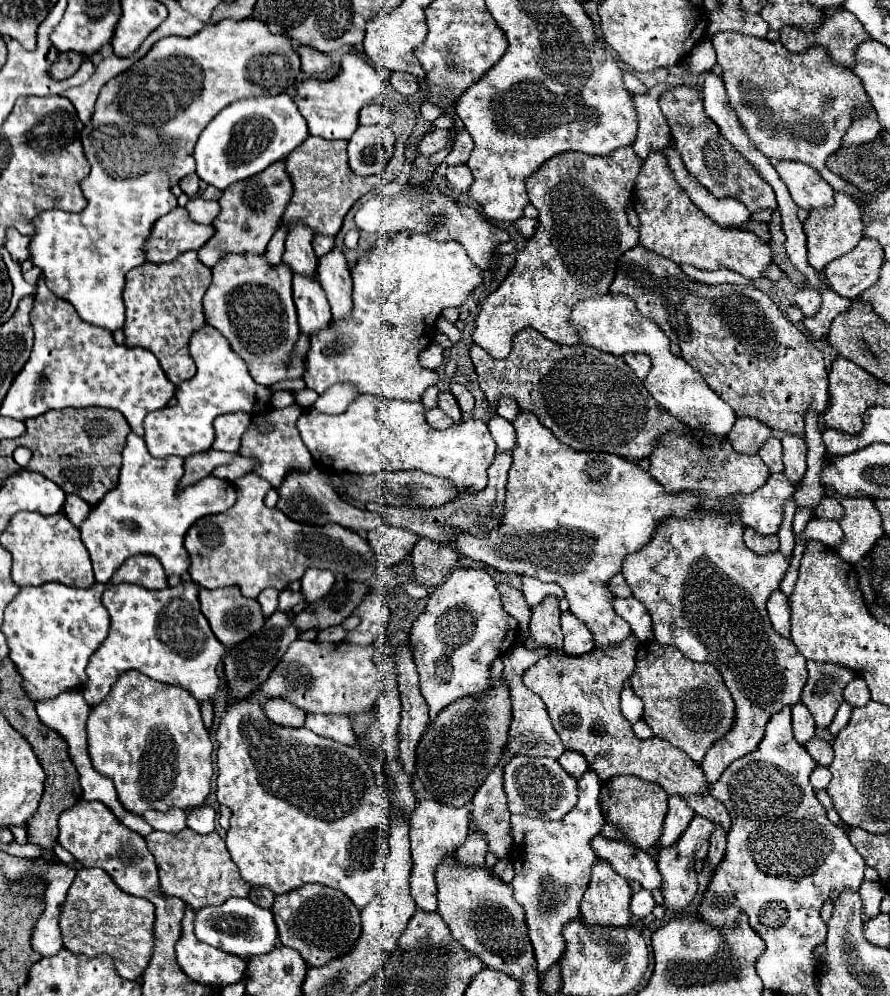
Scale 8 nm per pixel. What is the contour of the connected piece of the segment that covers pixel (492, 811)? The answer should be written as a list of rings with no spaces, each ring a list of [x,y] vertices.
[[[508,758],[500,760],[472,798],[474,832],[482,832],[482,836],[486,836],[488,852],[494,852],[498,860],[510,858],[512,850],[510,810],[506,806],[506,794],[502,788],[502,768],[506,760]]]

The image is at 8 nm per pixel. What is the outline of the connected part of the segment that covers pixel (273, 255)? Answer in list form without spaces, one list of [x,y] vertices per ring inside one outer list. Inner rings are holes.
[[[308,136],[304,144],[300,144],[290,156],[286,158],[286,172],[292,180],[294,194],[290,198],[290,204],[282,216],[280,228],[274,232],[272,240],[268,242],[268,248],[264,252],[264,258],[270,266],[278,266],[282,262],[284,254],[284,240],[290,232],[290,224],[302,222],[314,230],[314,234],[322,236],[336,236],[342,228],[342,220],[352,208],[352,204],[378,186],[376,176],[358,176],[356,172],[350,172],[348,156],[346,156],[346,140],[324,140],[318,136]]]

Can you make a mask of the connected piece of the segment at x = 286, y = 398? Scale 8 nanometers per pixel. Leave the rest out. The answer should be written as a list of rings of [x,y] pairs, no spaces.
[[[278,390],[272,394],[272,406],[276,404],[276,408],[284,408],[290,404],[296,404],[296,396],[290,390]]]

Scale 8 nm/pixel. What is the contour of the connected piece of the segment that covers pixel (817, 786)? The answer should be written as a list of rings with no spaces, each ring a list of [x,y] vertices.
[[[816,766],[814,772],[812,772],[812,776],[810,776],[812,788],[814,788],[814,790],[824,790],[824,788],[828,788],[830,778],[832,778],[832,774],[830,774],[828,768],[824,768],[824,766]]]

